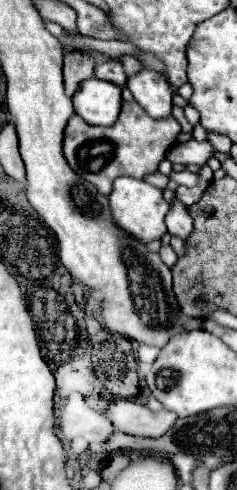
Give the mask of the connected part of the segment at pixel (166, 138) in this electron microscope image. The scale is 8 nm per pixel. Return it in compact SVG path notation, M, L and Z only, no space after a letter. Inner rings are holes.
M124 102L118 120L108 128L90 126L78 114L74 114L66 124L62 150L70 168L80 178L94 184L102 196L108 196L112 192L112 182L118 176L142 180L146 174L158 170L158 164L166 158L166 152L172 148L172 144L176 144L178 134L180 124L172 116L166 120L154 120L136 102Z

